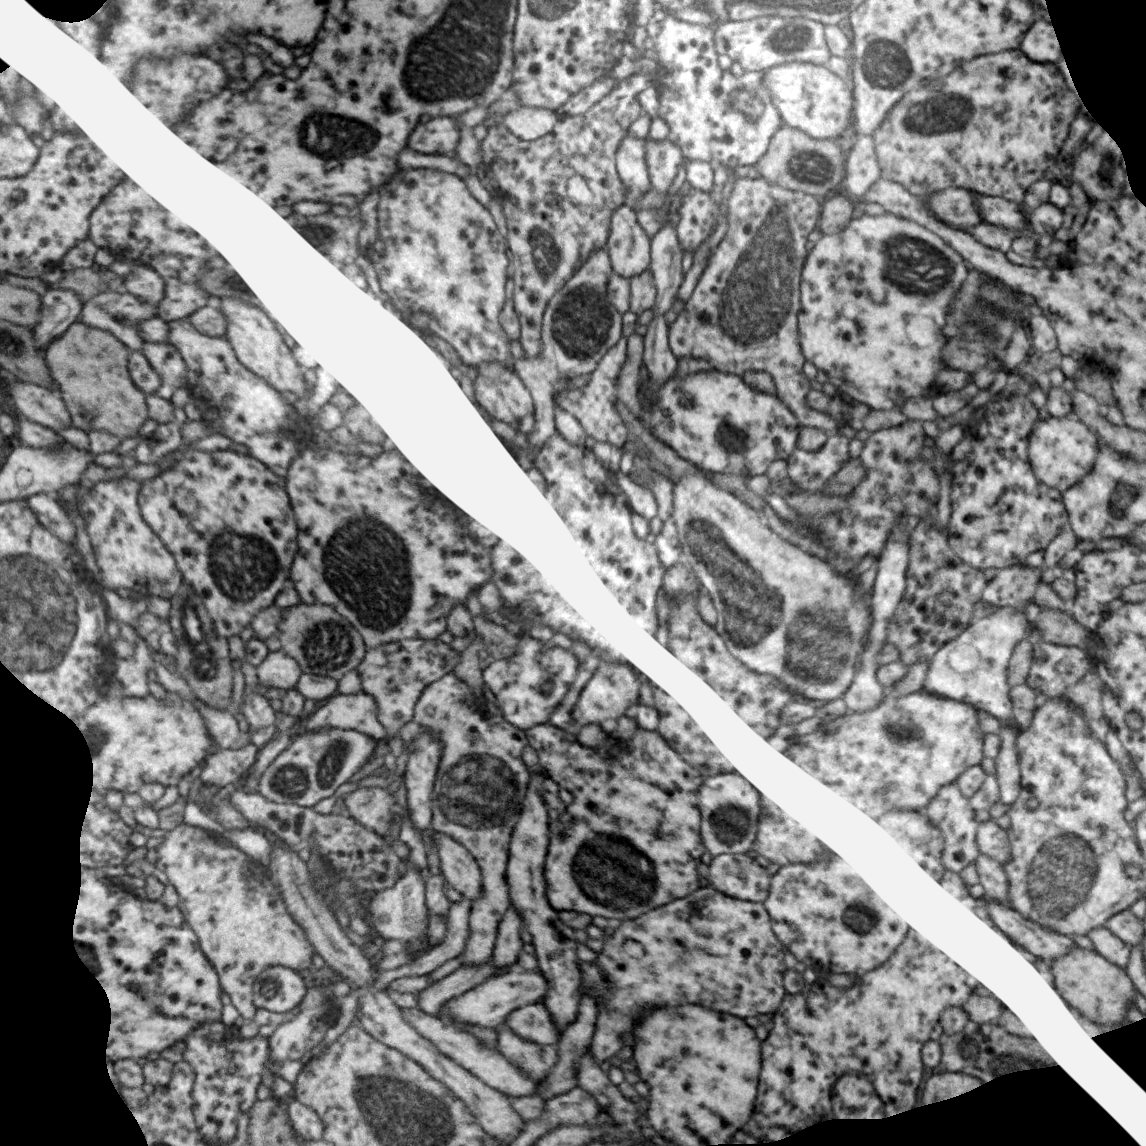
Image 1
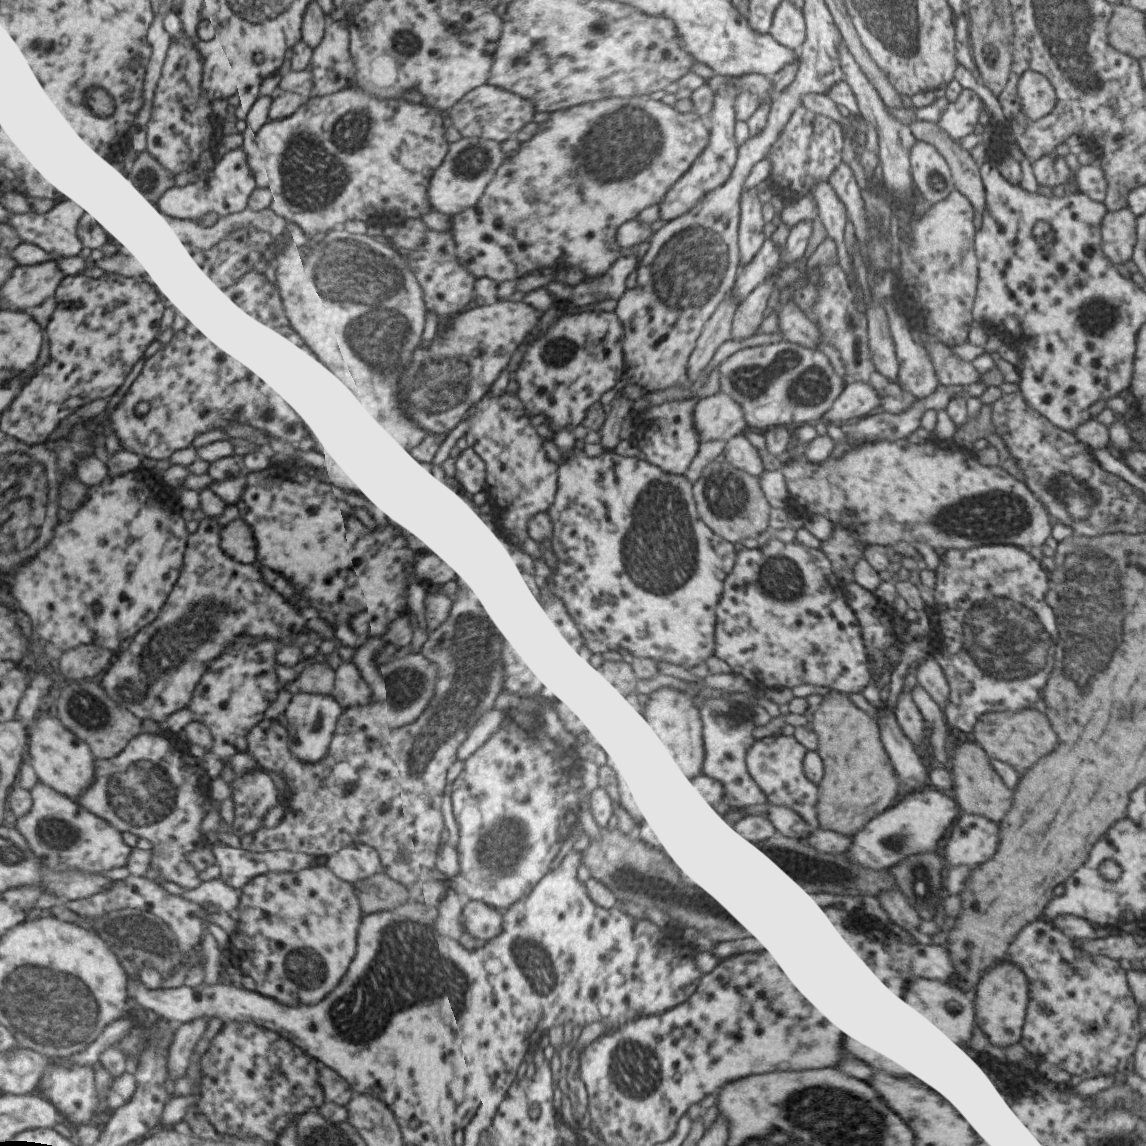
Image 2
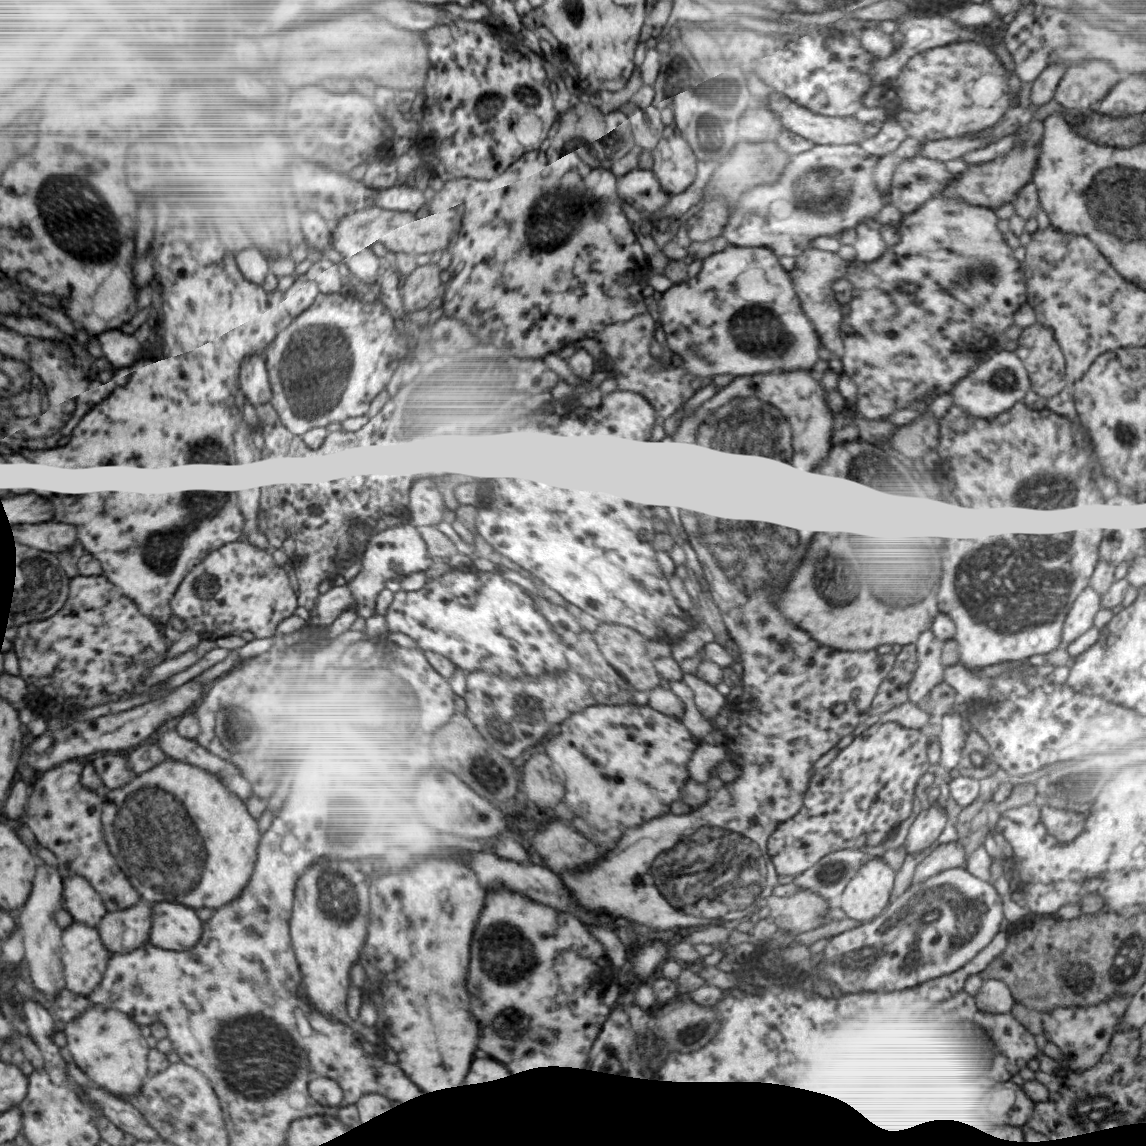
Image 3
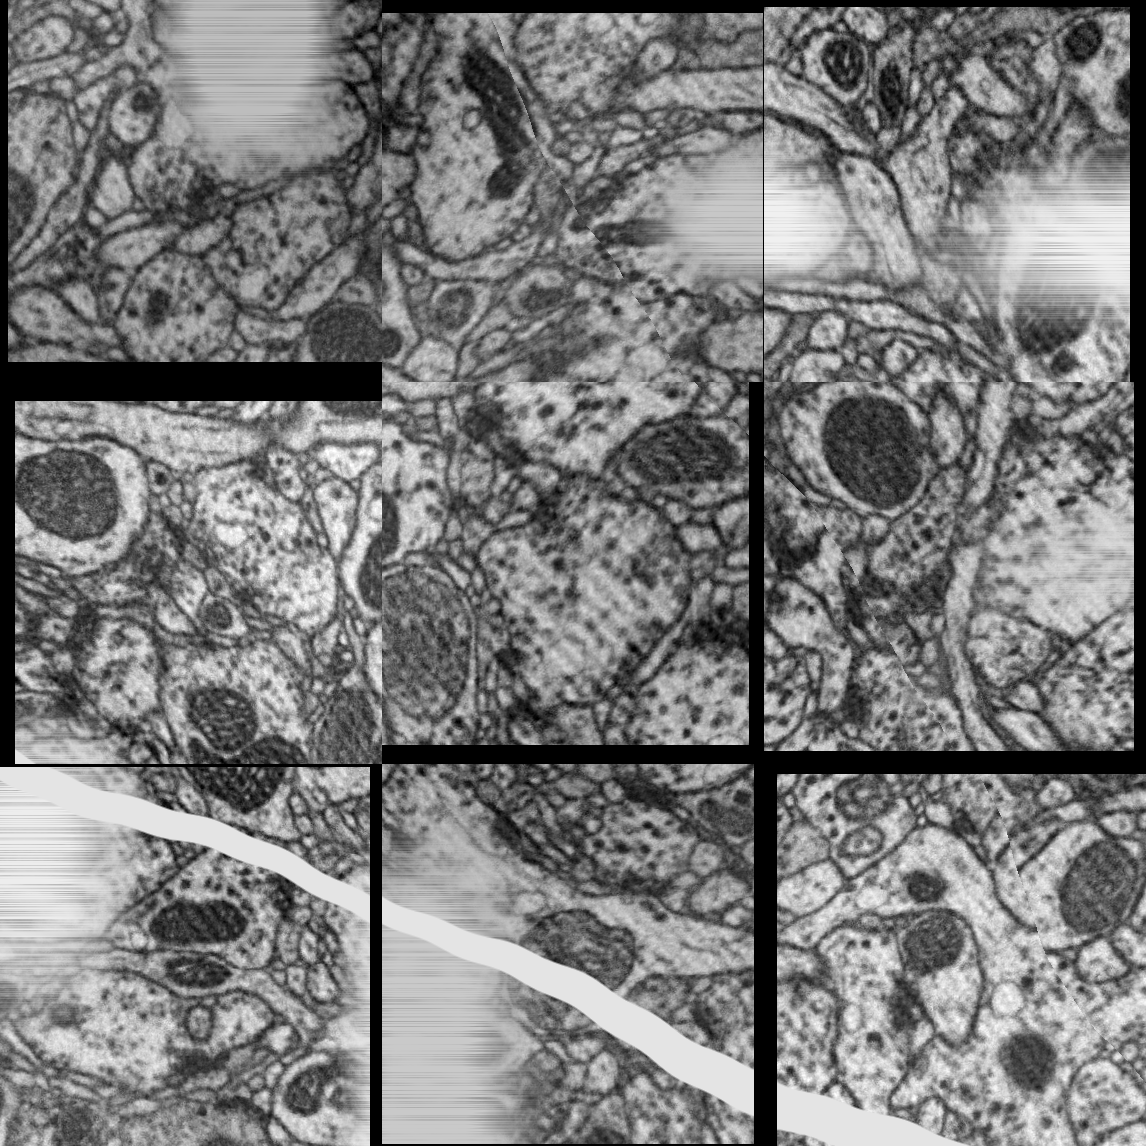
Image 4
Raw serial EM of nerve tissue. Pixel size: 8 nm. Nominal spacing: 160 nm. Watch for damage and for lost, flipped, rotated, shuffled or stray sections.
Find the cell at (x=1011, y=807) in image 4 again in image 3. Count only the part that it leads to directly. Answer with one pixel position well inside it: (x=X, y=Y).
(x=263, y=683)

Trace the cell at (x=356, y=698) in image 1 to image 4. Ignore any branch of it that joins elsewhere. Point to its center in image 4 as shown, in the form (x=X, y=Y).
(x=430, y=361)

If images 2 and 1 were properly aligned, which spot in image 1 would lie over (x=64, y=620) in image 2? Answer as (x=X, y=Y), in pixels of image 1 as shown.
(x=884, y=238)

